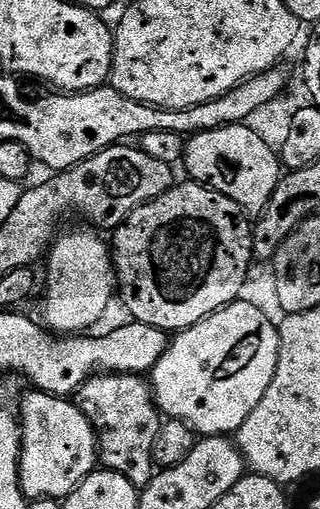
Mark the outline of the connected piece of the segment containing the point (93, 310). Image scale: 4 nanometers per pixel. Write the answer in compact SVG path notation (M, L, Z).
M93 229L89 231L69 231L58 234L54 238L48 252L45 267L45 279L49 284L45 287L45 304L41 311L45 314L43 323L53 333L64 333L72 337L78 333L88 332L105 315L109 302L115 299L115 272L113 269L113 256L108 242L100 239L98 232Z

